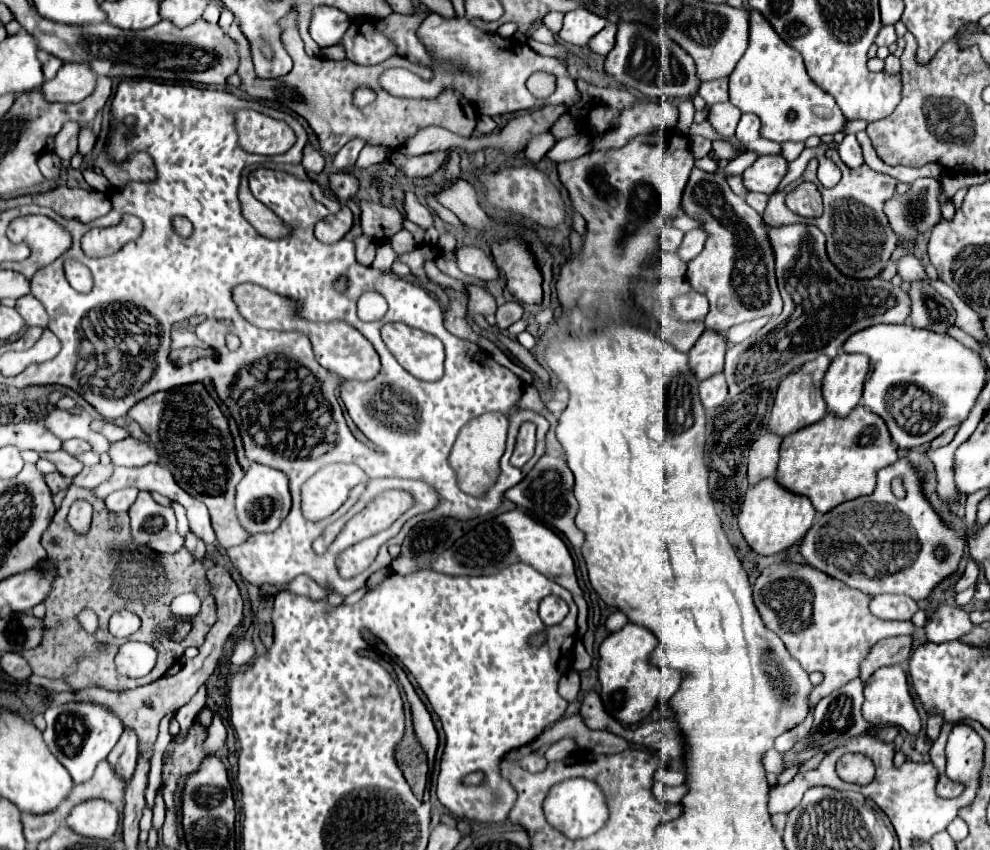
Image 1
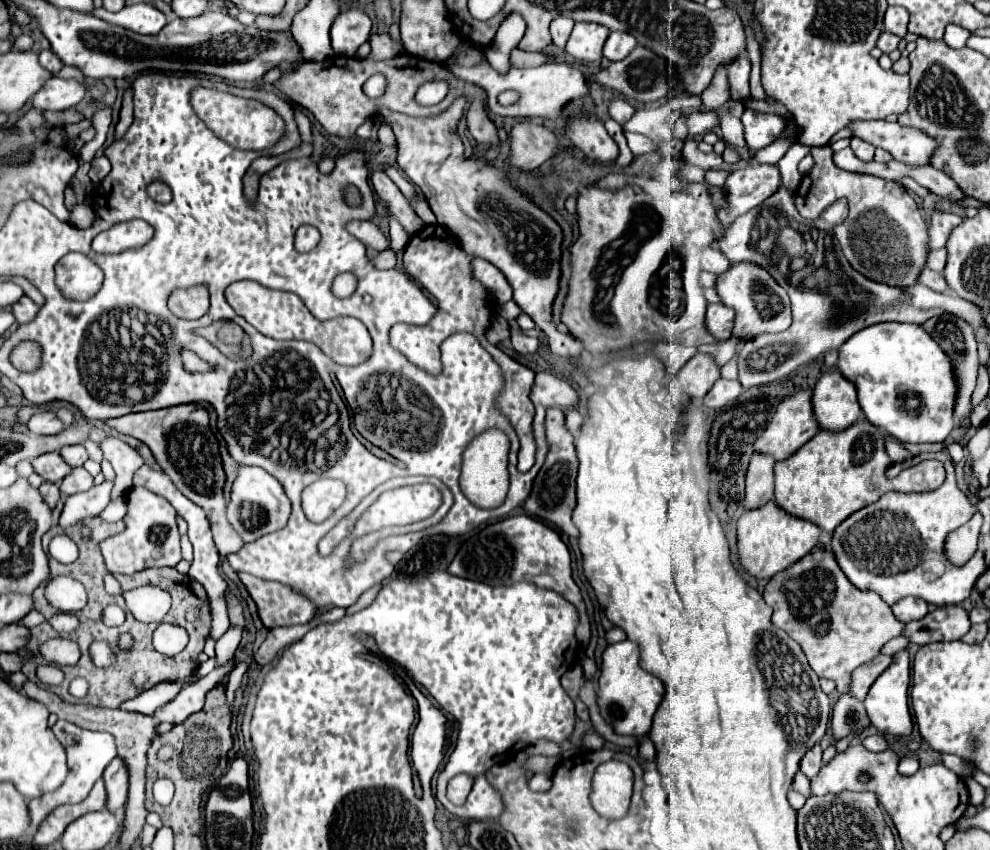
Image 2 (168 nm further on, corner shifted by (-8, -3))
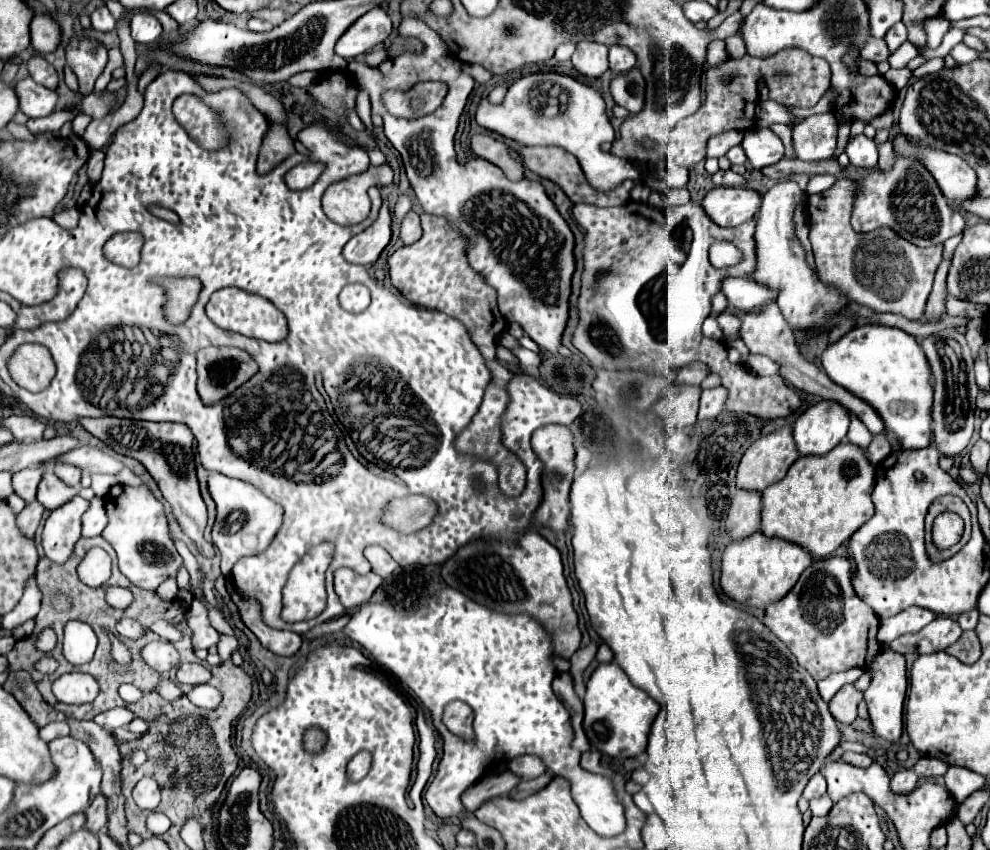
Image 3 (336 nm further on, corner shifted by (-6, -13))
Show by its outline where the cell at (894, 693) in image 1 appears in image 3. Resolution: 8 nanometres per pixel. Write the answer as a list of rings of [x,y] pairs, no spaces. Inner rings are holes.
[[[882,648],[878,658],[874,658],[872,666],[866,668],[866,672],[872,676],[868,690],[864,692],[864,700],[868,704],[868,714],[874,732],[888,742],[896,742],[902,734],[902,710],[904,710],[904,698],[908,688],[908,672],[906,672],[906,660],[902,654],[892,652],[890,648]]]

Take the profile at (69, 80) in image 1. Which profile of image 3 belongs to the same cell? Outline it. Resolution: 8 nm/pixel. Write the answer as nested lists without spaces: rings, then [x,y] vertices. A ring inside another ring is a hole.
[[[30,76],[18,80],[14,90],[18,94],[18,106],[28,118],[42,118],[52,114],[58,100],[54,90],[36,84]]]

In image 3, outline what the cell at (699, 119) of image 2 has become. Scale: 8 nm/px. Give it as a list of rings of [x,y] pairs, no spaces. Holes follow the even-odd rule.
[[[732,130],[732,132],[726,132],[726,134],[720,134],[720,136],[710,138],[710,142],[708,142],[708,156],[710,158],[724,156],[730,148],[740,146],[742,144],[742,138],[744,138],[744,134],[740,134],[738,130]]]

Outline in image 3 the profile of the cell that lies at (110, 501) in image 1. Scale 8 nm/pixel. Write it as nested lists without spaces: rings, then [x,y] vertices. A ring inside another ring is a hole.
[[[92,498],[86,514],[82,514],[82,536],[92,538],[102,534],[102,530],[106,528],[106,522],[108,518],[104,512],[104,502],[100,498]]]

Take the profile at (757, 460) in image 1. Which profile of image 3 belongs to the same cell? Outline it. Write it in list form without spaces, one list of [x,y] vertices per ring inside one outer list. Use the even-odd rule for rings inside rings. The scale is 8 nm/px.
[[[736,490],[726,516],[726,532],[730,540],[748,538],[750,534],[760,530],[760,506],[760,492]]]

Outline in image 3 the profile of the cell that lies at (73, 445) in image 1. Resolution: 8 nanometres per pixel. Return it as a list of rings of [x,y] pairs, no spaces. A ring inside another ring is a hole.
[[[56,464],[52,466],[54,474],[66,482],[68,486],[80,486],[80,470],[76,466],[70,466],[70,464]]]

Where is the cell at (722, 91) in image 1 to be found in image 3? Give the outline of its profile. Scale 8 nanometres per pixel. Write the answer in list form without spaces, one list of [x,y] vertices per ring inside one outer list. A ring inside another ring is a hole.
[[[738,32],[726,38],[726,50],[730,52],[730,58],[742,58],[746,54],[744,42],[742,42],[742,38],[740,38]]]

